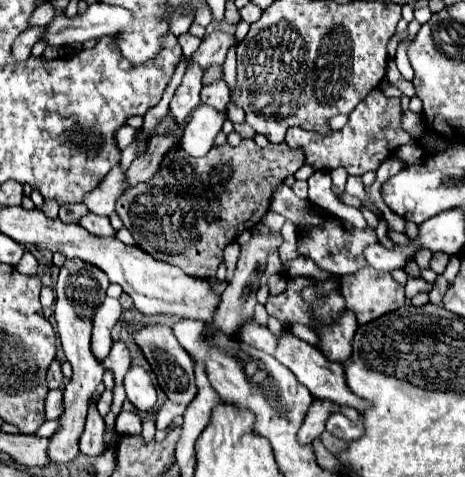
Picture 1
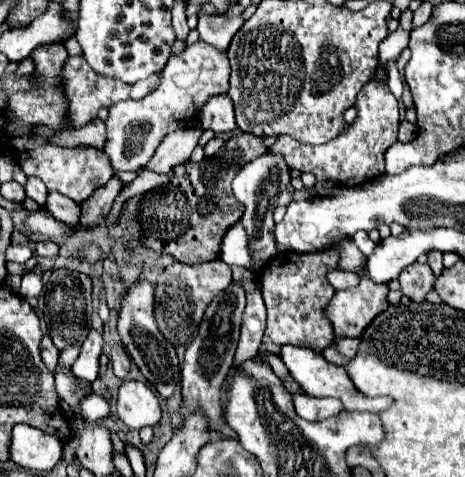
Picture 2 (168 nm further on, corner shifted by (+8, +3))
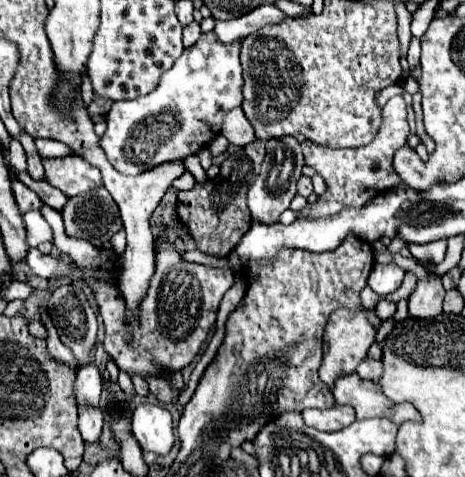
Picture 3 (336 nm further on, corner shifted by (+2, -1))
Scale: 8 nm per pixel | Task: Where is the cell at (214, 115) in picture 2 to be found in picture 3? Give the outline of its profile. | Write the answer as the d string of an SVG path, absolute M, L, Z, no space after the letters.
M234 108L226 114L224 118L224 126L220 130L222 136L226 136L226 140L234 146L246 146L250 142L256 140L254 136L254 128L250 126L250 122L246 120L242 108Z

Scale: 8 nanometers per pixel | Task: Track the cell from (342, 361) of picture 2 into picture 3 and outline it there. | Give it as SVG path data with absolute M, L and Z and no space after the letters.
M366 357L357 367L357 373L362 379L374 380L382 375L382 364L379 360Z

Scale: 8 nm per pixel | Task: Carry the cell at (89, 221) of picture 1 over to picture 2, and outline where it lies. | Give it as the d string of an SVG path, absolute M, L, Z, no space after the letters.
M48 192L44 208L54 218L60 218L60 222L64 222L66 226L74 226L74 222L78 222L78 218L80 218L80 206L76 202L72 202L70 198L62 196L60 192Z

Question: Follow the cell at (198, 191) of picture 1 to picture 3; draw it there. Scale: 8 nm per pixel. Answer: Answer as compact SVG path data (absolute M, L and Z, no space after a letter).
M254 140L248 146L236 150L222 164L222 172L216 178L208 178L204 184L196 184L192 190L178 192L176 196L176 214L182 224L190 230L196 248L218 258L226 258L242 234L250 228L250 212L246 206L246 186L254 182L258 176L262 158L266 154L266 144L262 140Z

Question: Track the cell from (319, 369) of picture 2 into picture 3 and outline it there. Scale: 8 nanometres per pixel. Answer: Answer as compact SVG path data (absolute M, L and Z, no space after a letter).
M342 374L334 380L334 398L338 404L348 404L356 410L356 418L390 418L394 424L420 420L412 404L390 402L372 380L362 380L358 374Z

